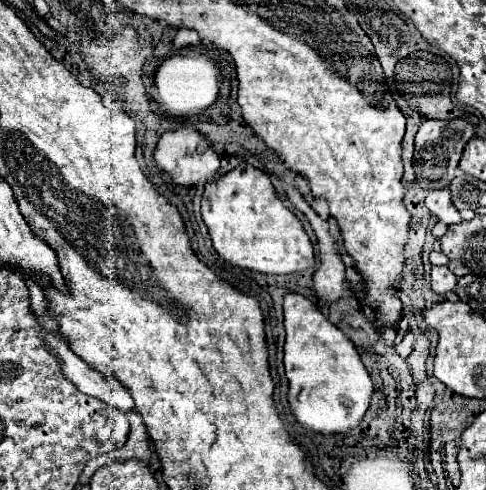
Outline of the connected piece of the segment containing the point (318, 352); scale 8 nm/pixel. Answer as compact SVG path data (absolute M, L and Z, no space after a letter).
M287 293L283 315L287 331L283 363L289 381L287 401L293 417L303 429L321 435L339 435L359 427L373 397L373 383L355 345L303 295Z

